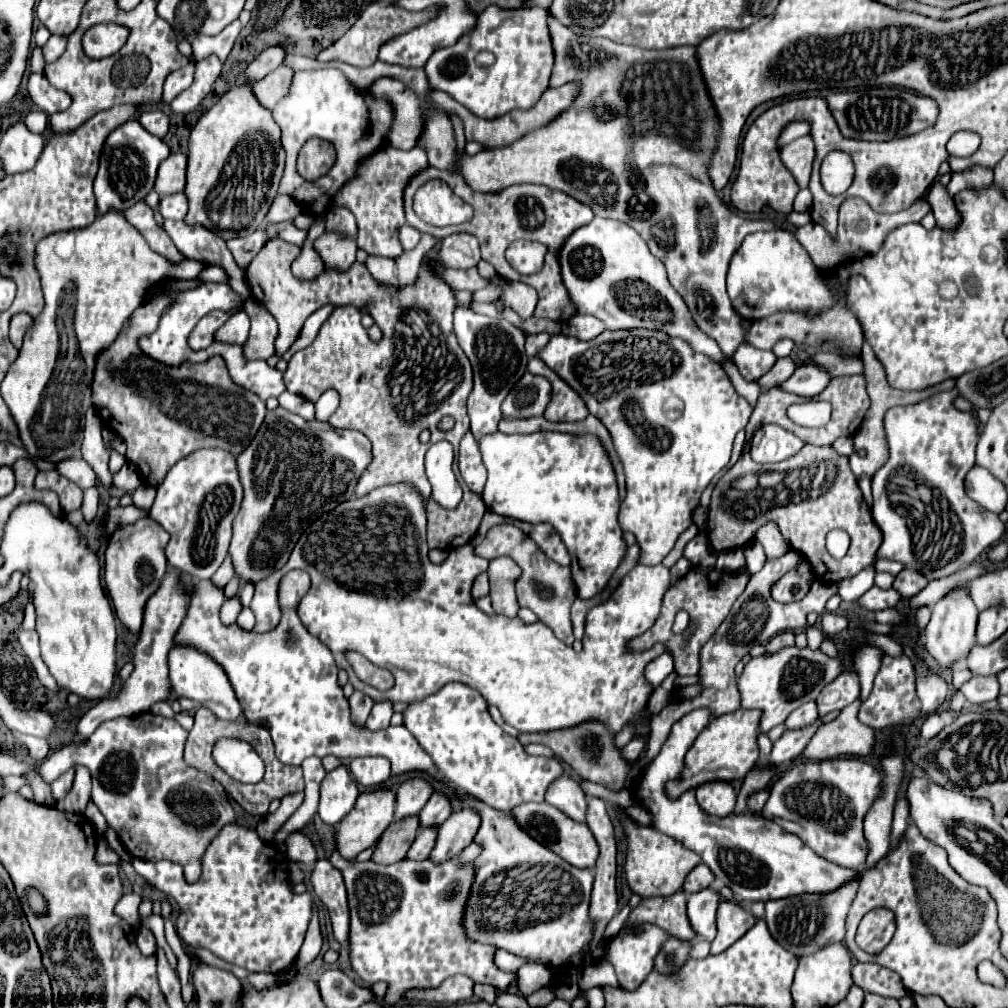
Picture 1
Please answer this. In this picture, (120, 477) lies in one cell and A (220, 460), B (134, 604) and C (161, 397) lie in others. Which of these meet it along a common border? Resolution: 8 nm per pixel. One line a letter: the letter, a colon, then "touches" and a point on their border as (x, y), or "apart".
A: apart
B: apart
C: touches (136, 468)

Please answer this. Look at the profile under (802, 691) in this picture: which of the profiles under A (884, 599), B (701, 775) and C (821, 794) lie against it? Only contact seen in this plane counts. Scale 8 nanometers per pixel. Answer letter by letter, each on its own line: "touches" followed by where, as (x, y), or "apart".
A: apart
B: touches (761, 716)
C: apart

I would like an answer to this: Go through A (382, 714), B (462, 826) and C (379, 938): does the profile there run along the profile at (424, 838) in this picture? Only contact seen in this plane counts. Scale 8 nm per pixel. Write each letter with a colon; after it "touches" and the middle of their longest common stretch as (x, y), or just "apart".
A: apart
B: touches (435, 841)
C: touches (417, 859)

